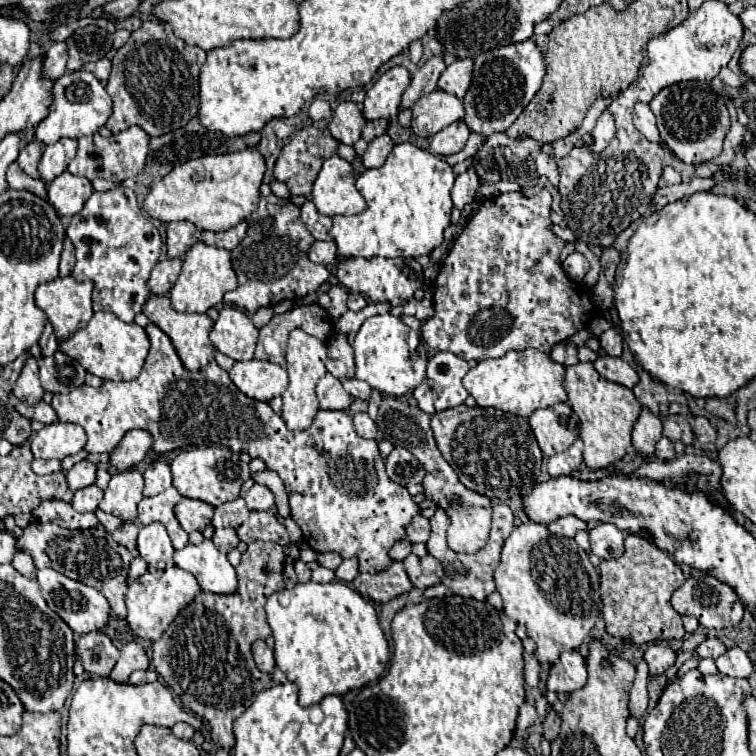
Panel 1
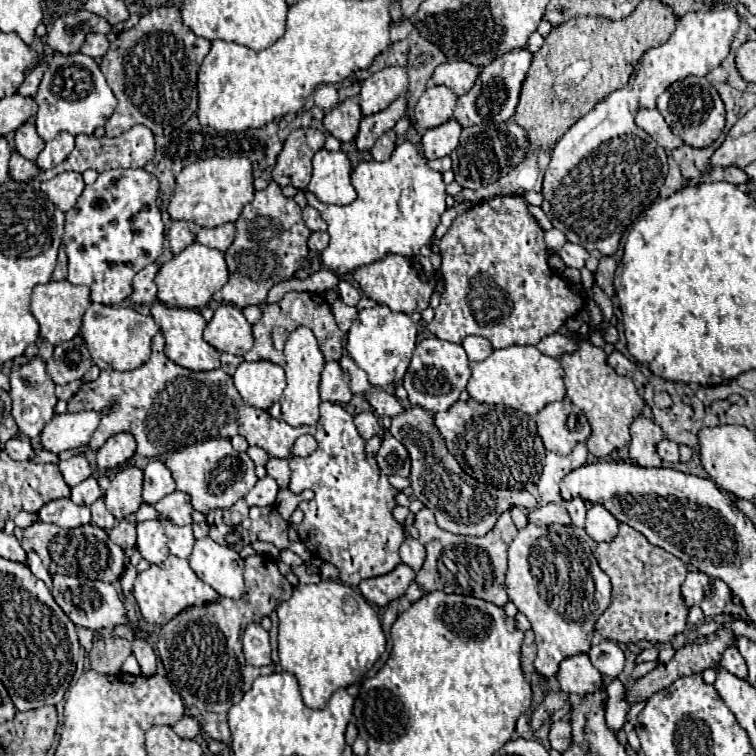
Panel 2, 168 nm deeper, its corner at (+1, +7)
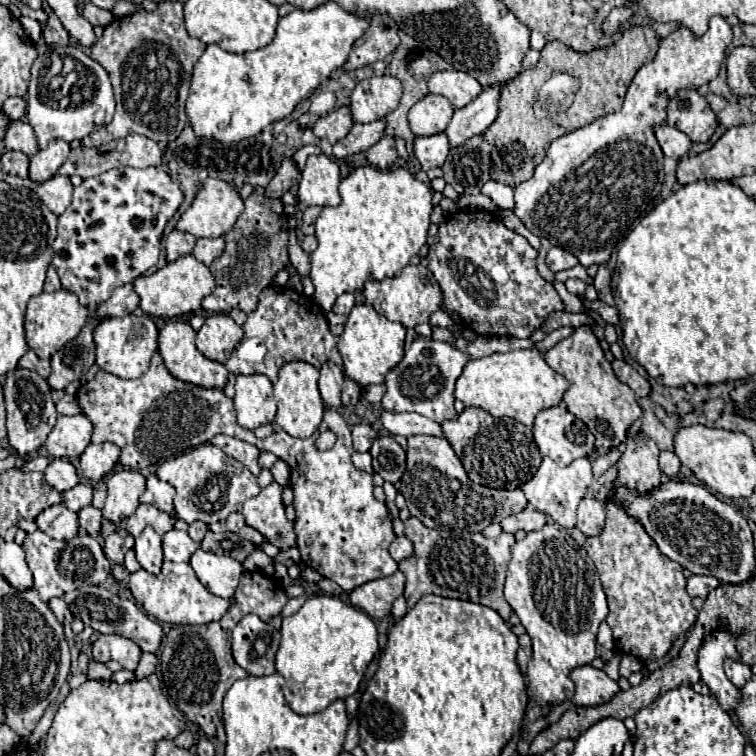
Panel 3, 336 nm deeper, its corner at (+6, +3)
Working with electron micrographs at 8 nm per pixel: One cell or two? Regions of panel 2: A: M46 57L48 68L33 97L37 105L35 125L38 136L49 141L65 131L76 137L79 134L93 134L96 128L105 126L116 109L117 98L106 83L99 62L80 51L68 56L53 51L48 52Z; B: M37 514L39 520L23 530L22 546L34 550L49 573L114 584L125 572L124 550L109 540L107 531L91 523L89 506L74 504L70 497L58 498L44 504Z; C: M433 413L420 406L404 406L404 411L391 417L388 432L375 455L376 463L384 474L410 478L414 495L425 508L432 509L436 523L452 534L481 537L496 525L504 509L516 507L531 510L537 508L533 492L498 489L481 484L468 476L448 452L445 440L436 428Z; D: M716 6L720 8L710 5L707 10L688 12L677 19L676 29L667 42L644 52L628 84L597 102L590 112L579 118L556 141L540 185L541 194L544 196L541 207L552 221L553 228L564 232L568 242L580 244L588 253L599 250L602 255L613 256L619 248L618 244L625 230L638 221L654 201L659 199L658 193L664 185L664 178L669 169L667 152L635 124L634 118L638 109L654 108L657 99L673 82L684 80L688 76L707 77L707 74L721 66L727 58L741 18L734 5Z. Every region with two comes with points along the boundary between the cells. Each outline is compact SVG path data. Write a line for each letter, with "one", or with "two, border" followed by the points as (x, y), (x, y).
A: one
B: two, border (39, 520), (55, 523), (62, 527), (76, 527), (84, 523), (90, 523)
C: two, border (386, 433), (395, 437), (408, 452), (410, 459), (409, 477)
D: one

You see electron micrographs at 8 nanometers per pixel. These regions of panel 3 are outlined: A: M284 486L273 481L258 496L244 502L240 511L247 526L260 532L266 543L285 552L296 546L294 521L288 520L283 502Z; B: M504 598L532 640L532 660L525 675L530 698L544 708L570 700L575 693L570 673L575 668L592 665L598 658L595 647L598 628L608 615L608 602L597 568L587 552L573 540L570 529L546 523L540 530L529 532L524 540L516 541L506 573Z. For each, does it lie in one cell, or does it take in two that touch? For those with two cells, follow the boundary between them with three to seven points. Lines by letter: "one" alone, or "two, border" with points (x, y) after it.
A: one
B: one

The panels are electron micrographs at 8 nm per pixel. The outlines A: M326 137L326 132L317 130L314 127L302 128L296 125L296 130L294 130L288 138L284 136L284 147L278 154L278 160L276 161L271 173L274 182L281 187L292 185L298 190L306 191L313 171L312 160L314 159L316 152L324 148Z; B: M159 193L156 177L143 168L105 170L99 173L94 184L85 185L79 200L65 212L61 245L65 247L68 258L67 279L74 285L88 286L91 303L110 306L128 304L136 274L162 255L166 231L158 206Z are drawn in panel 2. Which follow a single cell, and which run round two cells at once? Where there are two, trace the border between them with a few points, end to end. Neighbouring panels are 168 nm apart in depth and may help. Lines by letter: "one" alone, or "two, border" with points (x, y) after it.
A: one
B: one

